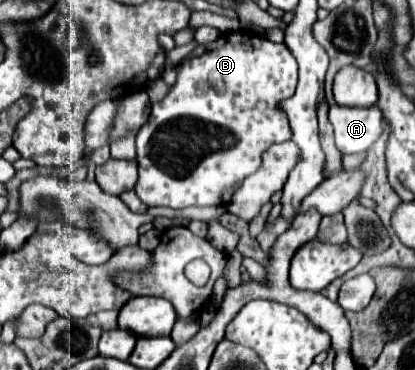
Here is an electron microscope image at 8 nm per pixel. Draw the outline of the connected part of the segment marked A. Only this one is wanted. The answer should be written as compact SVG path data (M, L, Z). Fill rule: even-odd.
M331 106L329 120L335 128L335 144L343 154L367 152L383 132L383 114L377 106Z

